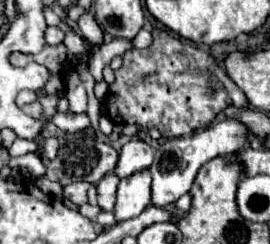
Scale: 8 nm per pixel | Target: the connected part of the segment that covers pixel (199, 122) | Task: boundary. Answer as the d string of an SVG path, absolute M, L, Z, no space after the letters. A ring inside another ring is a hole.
M152 30L154 42L144 50L128 50L116 80L104 98L104 112L114 122L136 124L142 130L158 128L164 138L188 136L206 128L220 112L220 106L248 108L244 92L226 76L224 68L196 46L184 44L168 30Z

